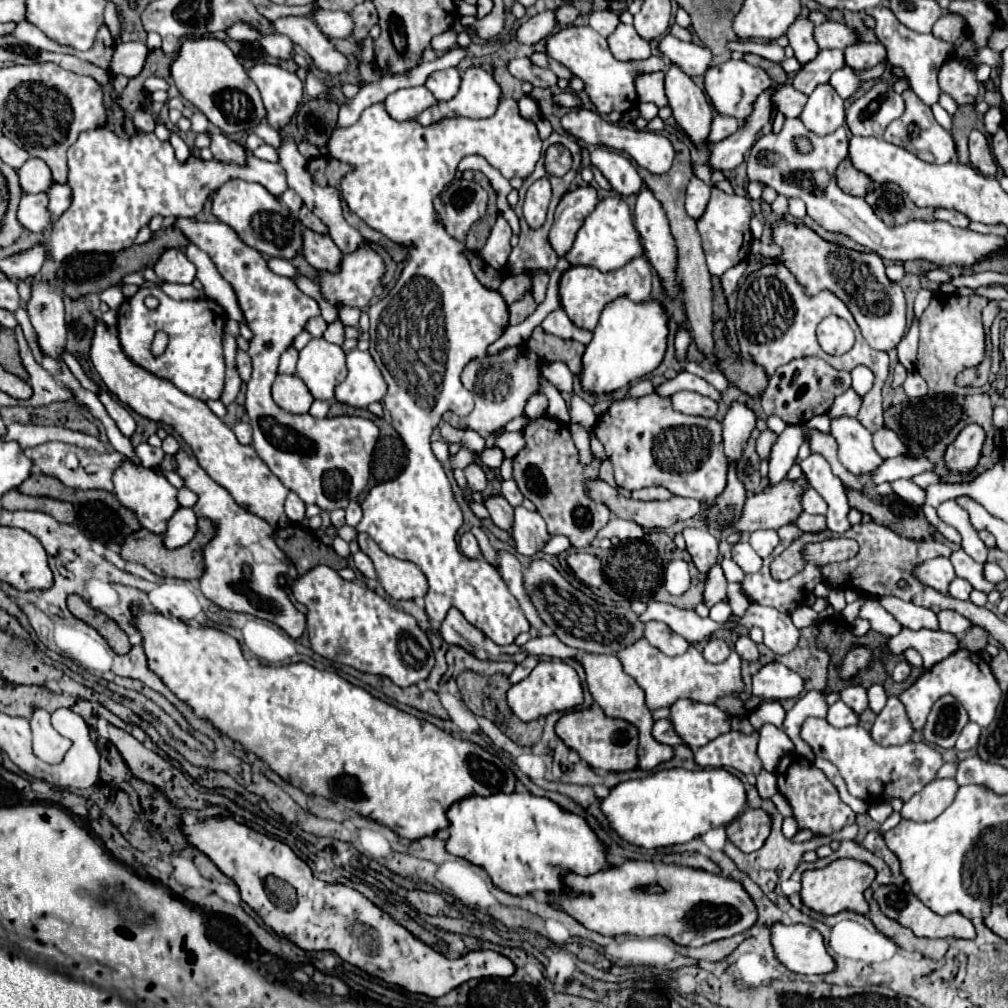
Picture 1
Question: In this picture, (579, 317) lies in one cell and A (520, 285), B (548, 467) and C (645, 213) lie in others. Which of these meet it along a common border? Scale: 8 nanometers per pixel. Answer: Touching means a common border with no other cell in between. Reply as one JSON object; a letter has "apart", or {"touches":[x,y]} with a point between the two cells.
{"A":"apart","B":"apart","C":{"touches":[648,260]}}

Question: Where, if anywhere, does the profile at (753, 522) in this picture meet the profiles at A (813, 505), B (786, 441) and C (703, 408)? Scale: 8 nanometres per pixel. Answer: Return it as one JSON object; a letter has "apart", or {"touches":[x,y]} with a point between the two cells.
{"A":{"touches":[800,496]},"B":{"touches":[779,482]},"C":"apart"}

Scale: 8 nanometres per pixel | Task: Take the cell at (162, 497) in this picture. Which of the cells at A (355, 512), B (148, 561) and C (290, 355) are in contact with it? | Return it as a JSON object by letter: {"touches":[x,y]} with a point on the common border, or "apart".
{"A":"apart","B":{"touches":[152,531]},"C":"apart"}

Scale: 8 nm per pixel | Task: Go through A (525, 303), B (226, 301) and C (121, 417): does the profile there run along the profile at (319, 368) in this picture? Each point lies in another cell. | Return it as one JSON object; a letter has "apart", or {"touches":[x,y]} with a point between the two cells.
{"A":"apart","B":"apart","C":"apart"}

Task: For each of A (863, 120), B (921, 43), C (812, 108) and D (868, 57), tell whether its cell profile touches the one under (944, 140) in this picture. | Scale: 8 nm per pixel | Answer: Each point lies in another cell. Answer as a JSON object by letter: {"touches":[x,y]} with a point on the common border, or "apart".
{"A":{"touches":[897,117]},"B":{"touches":[920,98]},"C":"apart","D":"apart"}

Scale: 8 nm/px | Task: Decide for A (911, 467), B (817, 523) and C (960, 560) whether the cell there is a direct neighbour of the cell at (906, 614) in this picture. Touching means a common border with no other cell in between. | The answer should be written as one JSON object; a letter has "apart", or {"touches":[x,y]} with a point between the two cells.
{"A":"apart","B":"apart","C":"apart"}

